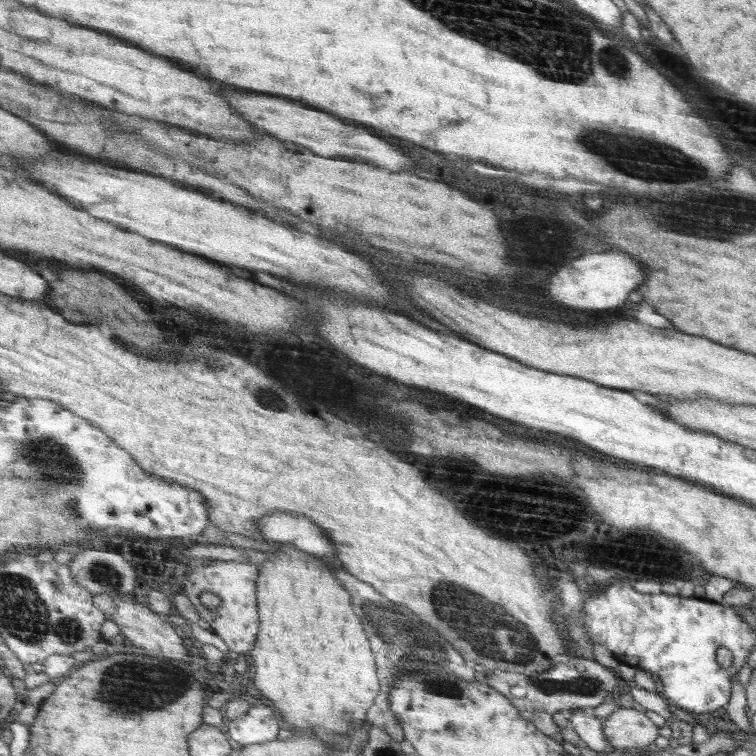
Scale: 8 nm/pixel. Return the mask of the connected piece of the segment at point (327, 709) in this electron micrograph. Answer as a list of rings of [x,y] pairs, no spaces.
[[[280,543],[280,551],[269,553],[266,562],[259,566],[259,588],[258,588],[258,609],[259,609],[259,634],[255,646],[249,652],[254,659],[254,684],[260,690],[263,701],[271,704],[280,715],[283,725],[296,733],[309,732],[314,726],[326,728],[330,732],[336,733],[340,737],[348,736],[350,731],[360,729],[367,720],[367,712],[374,706],[375,699],[378,698],[378,676],[376,676],[376,665],[374,664],[373,650],[370,650],[366,631],[363,628],[362,621],[354,611],[351,593],[342,585],[342,581],[335,576],[335,568],[330,568],[320,561],[316,560],[312,554],[298,549],[294,544]]]

